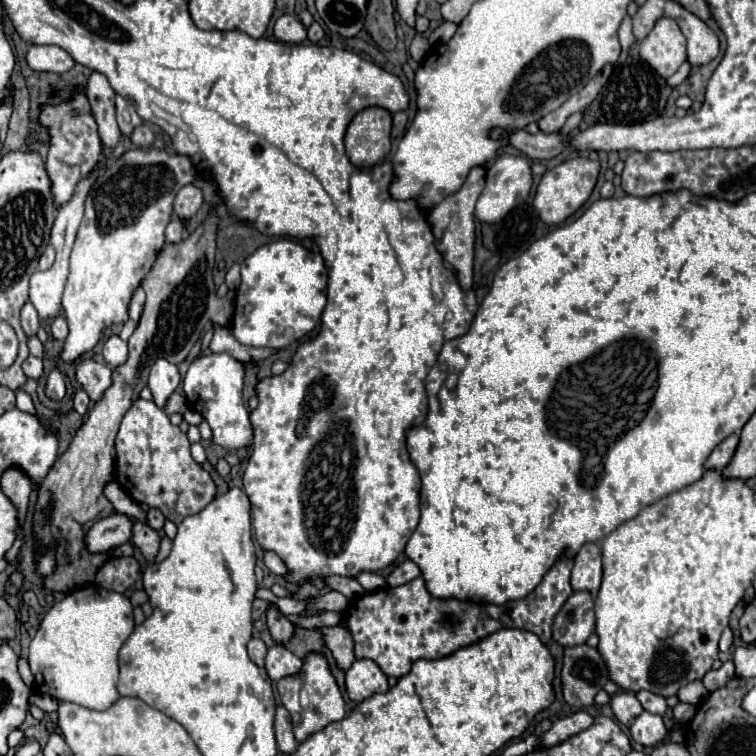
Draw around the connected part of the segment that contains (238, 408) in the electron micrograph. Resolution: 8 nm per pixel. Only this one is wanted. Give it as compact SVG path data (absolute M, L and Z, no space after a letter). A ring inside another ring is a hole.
M205 354L191 362L183 376L183 392L191 410L199 412L211 426L213 442L227 448L239 450L253 444L253 430L249 422L249 410L243 400L243 378L245 370L239 360L229 354Z

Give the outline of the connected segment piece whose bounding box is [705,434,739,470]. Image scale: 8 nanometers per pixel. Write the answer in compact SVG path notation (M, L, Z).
M737 434L727 436L727 438L711 452L709 460L705 462L705 468L707 468L707 470L721 470L721 468L733 458L737 444L739 444L739 436L737 436Z

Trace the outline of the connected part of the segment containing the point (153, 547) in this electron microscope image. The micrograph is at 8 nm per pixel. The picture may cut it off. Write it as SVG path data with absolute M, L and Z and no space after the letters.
M133 518L133 522L135 522L135 526L133 526L133 544L141 550L145 560L153 562L157 552L159 552L159 540L161 538L151 526L147 526L147 524L143 524L135 518Z

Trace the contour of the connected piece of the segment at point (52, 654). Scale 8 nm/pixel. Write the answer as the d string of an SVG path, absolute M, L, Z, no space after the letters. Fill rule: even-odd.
M97 586L79 588L71 594L67 594L61 602L57 602L41 620L37 634L31 640L29 646L29 666L35 676L33 690L39 694L49 694L57 700L73 702L91 710L105 710L109 708L117 698L117 678L119 678L119 662L117 654L123 642L133 632L133 606L127 596L117 592L105 592Z

